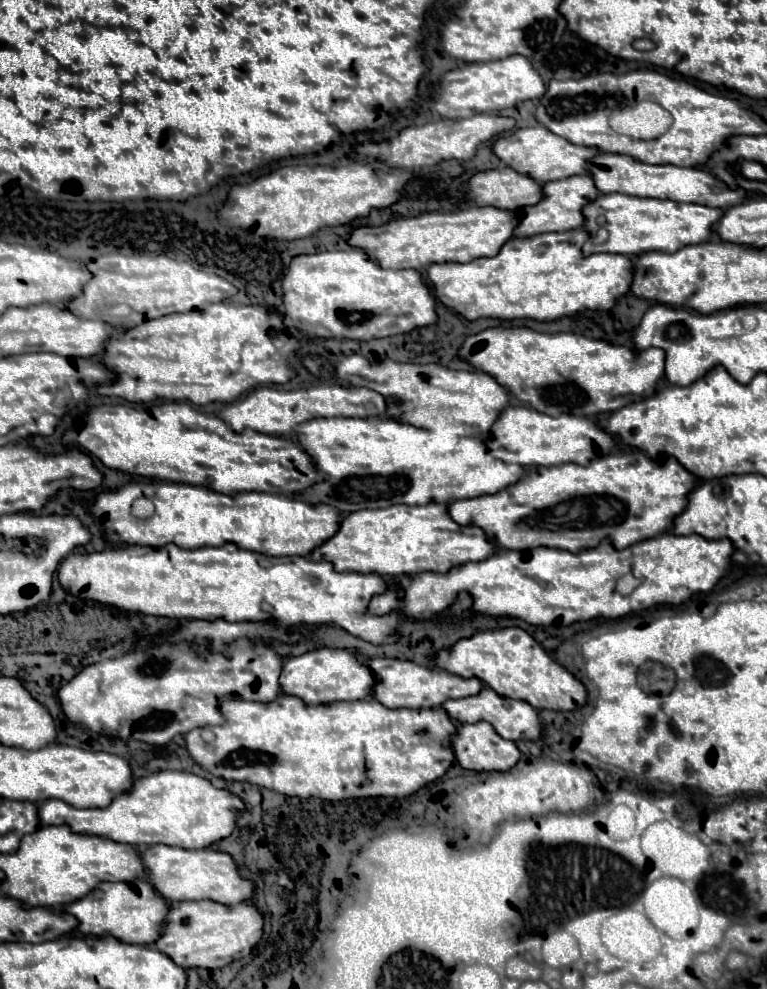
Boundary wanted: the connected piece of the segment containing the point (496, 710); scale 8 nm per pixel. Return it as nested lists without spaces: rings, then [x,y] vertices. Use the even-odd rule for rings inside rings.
[[[485,687],[479,695],[473,695],[473,697],[445,701],[441,707],[451,715],[453,721],[459,721],[459,723],[479,723],[479,721],[491,723],[503,739],[535,741],[543,735],[543,723],[539,719],[539,711],[535,707],[531,707],[527,701],[515,701],[515,699],[501,697],[491,687]]]

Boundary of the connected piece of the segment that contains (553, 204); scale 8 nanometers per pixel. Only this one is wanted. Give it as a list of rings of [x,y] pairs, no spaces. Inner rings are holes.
[[[573,175],[567,179],[545,183],[545,201],[539,201],[529,209],[521,209],[521,223],[515,229],[515,237],[531,237],[549,231],[571,231],[581,227],[585,223],[583,207],[595,201],[599,195],[601,193],[597,191],[593,177],[589,175]]]

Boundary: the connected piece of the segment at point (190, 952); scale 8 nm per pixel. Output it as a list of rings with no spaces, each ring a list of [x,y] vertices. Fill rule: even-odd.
[[[183,901],[171,905],[169,923],[153,945],[185,969],[217,969],[247,957],[261,937],[263,915],[253,903],[239,903],[231,907],[215,901]]]

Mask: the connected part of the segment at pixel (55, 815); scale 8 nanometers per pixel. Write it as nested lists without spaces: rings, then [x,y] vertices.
[[[159,771],[133,781],[131,793],[113,799],[105,809],[77,809],[59,799],[49,799],[39,807],[43,825],[69,825],[75,833],[101,833],[113,841],[133,841],[133,845],[173,845],[183,849],[205,849],[229,837],[239,815],[245,811],[243,799],[217,789],[209,779],[187,771]]]

